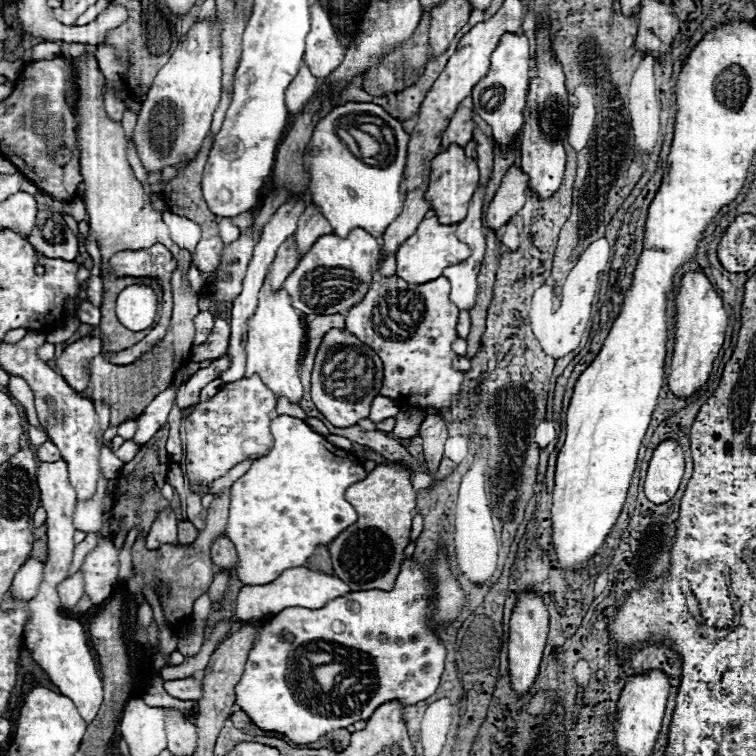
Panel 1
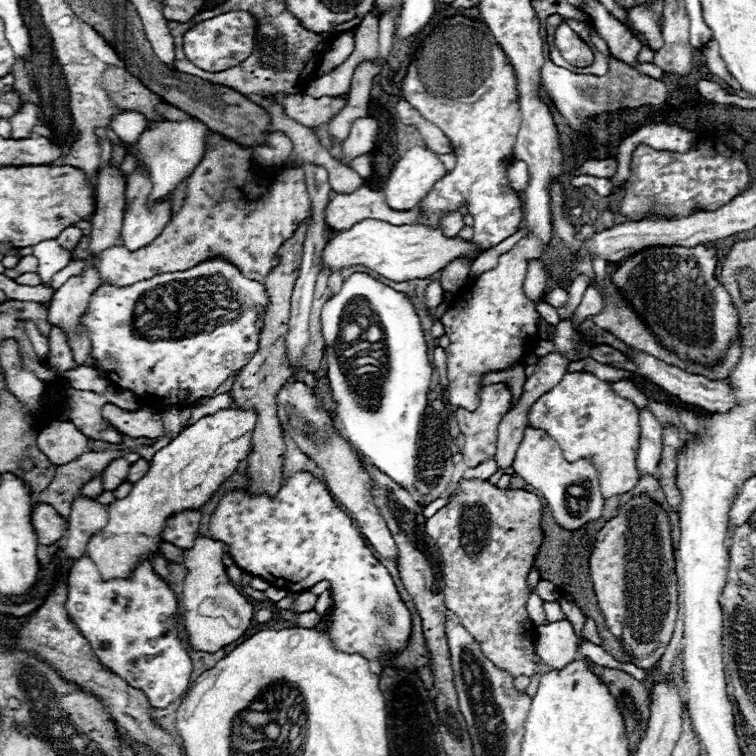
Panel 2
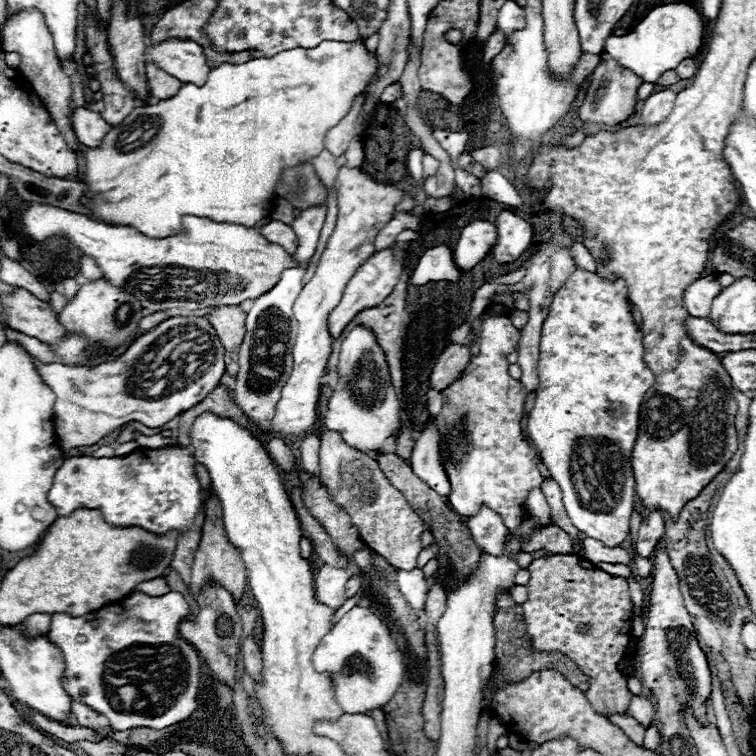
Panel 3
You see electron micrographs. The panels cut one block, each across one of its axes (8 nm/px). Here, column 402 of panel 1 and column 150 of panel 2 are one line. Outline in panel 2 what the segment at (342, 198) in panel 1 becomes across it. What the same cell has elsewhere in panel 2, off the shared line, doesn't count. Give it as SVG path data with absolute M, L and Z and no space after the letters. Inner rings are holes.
M184 120L184 122L156 122L154 128L148 128L140 136L140 142L134 146L134 152L138 162L144 164L150 172L152 192L148 196L148 204L152 204L158 198L170 196L176 190L176 186L192 174L192 170L200 164L204 156L206 132L208 128L202 122Z

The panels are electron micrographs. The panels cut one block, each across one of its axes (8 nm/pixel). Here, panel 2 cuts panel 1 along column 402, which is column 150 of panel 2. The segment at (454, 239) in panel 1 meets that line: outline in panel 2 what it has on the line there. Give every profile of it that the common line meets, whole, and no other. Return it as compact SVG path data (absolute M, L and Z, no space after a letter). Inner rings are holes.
M210 132L206 136L206 156L188 178L186 200L162 234L138 252L130 252L120 244L106 248L106 252L98 254L98 272L108 284L130 286L158 274L194 268L210 258L224 258L246 278L262 282L278 266L278 248L308 214L310 198L302 168L284 168L280 174L270 176L254 174L252 148Z

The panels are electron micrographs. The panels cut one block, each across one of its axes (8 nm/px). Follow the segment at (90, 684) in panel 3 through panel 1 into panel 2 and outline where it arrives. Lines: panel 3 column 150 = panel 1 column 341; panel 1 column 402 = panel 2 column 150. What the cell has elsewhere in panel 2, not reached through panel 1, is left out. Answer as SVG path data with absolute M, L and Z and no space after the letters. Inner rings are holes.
M88 554L76 558L68 576L66 612L98 660L142 690L154 708L166 708L188 690L192 660L178 632L178 602L148 560L140 562L130 578L102 580Z

